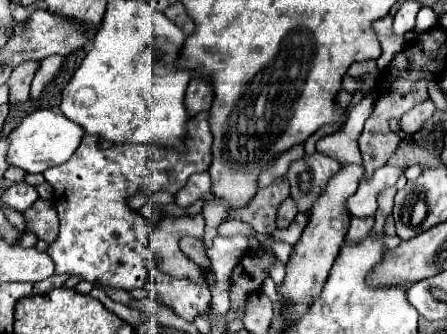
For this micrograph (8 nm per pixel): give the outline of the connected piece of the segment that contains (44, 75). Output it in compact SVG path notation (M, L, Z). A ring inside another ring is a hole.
M49 57L45 61L41 61L37 73L35 73L35 79L33 79L33 85L31 85L31 97L37 99L43 91L43 87L55 77L55 73L61 69L61 63L63 63L63 57Z

